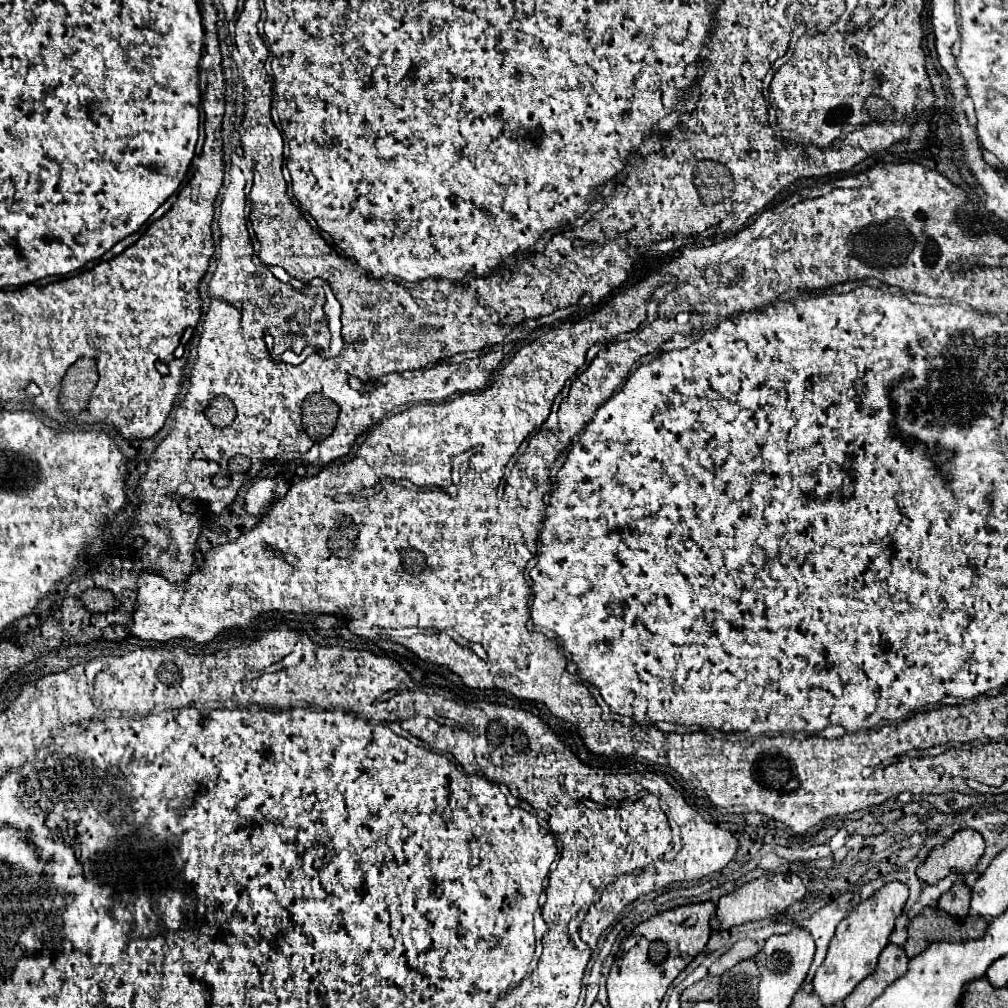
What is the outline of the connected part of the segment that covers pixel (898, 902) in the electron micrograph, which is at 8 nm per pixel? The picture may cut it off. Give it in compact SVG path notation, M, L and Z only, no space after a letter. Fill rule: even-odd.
M888 882L876 890L868 900L860 902L836 928L830 942L828 956L820 964L814 976L814 990L822 998L822 1004L842 1002L866 976L870 976L878 964L880 952L886 948L894 930L894 920L900 916L908 900L908 886L902 882Z

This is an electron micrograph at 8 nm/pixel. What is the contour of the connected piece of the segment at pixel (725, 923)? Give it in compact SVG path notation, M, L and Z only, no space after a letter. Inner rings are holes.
M774 874L774 876L760 876L740 888L736 888L734 892L730 894L724 894L720 900L718 900L718 928L720 930L728 930L732 926L740 926L744 922L752 922L752 920L762 920L762 918L768 918L768 916L774 916L774 914L780 914L784 912L792 902L796 900L802 900L806 894L806 886L804 882L796 876L796 874Z

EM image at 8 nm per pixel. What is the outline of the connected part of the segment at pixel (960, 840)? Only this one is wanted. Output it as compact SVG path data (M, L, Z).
M970 828L958 830L942 846L932 848L928 858L918 866L916 874L926 884L936 884L950 872L972 872L978 858L984 854L984 838Z

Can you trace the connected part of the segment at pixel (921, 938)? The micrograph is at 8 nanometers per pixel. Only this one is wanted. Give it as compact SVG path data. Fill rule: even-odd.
M926 908L908 926L908 940L904 950L908 958L924 952L932 942L964 942L970 938L982 938L986 932L984 918L956 918L940 908Z

